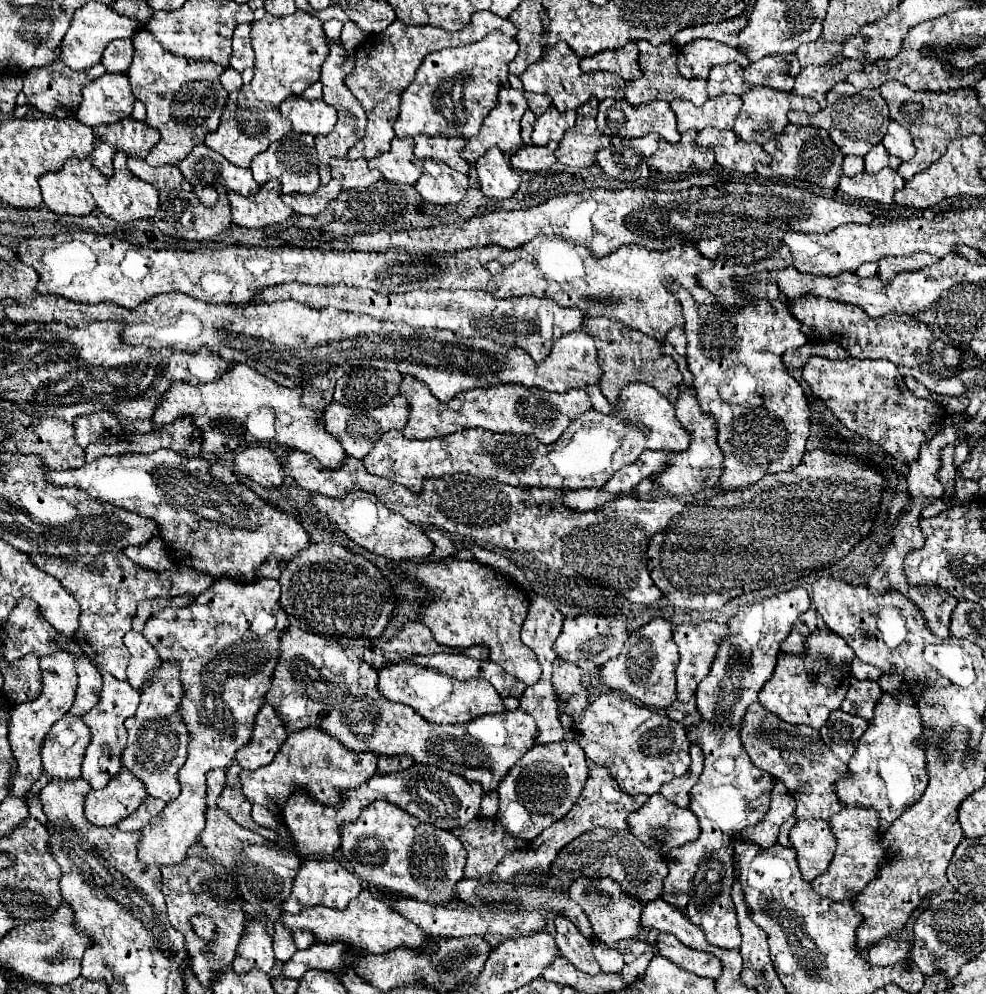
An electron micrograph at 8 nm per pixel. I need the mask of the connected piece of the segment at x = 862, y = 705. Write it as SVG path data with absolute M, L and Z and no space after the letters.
M846 663L846 671L848 671L848 677L850 677L850 689L848 689L848 695L842 701L840 709L846 711L846 713L860 715L860 717L870 721L870 717L874 715L874 705L876 705L878 697L882 695L882 689L878 687L876 681L854 679L850 675L850 663Z

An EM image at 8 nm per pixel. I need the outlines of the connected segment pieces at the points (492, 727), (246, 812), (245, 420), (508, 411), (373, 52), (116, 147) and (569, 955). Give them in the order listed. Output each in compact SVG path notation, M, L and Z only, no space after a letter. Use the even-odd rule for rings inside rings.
M290 627L282 635L282 663L278 663L278 669L274 671L274 683L268 693L268 703L274 705L274 709L278 709L278 715L284 719L288 731L298 731L316 725L326 733L330 733L332 737L338 737L338 741L342 741L348 749L358 749L358 751L370 749L372 753L378 755L410 753L416 763L436 765L450 773L462 773L466 781L480 783L484 787L484 793L498 789L500 781L506 777L512 765L528 749L536 745L536 735L538 735L536 721L522 709L506 711L500 715L482 715L480 721L462 723L462 725L428 723L412 707L406 707L402 703L392 703L386 697L382 697L378 691L378 669L368 665L362 657L342 649L332 639L302 631L298 627Z
M234 759L230 765L228 765L228 787L224 789L224 793L220 795L220 799L216 801L218 803L218 809L226 811L238 825L242 825L244 829L250 829L270 841L278 841L278 835L276 833L270 833L270 829L262 829L260 825L254 823L252 815L250 815L250 801L244 797L242 793L242 785L240 785L240 765L238 761Z
M234 365L222 381L210 385L174 385L158 407L158 413L154 413L152 422L153 427L160 429L160 425L168 425L174 417L182 417L182 413L194 413L194 421L198 421L198 427L204 431L202 451L206 453L222 455L250 443L270 443L278 439L278 445L310 453L328 469L340 469L346 457L342 443L326 431L324 411L300 405L300 395L300 387L288 389L248 365Z
M404 377L400 395L410 401L410 421L402 431L404 437L410 439L432 439L450 435L470 427L482 427L494 433L526 433L534 435L542 443L554 443L566 431L566 427L582 413L592 409L590 397L586 391L568 391L568 393L548 393L538 387L522 387L522 385L498 385L494 389L472 389L456 395L448 403L440 403L432 393L428 393L426 385L414 377ZM544 411L554 411L554 421L540 419Z
M478 11L472 15L470 23L460 31L448 32L430 25L408 26L396 19L380 35L370 35L368 45L360 45L356 49L358 65L354 67L354 73L346 77L346 85L358 97L358 101L362 103L368 115L366 135L362 137L362 141L358 141L358 145L354 145L354 149L350 149L348 159L350 161L360 157L372 159L372 157L378 157L380 153L390 151L390 141L396 137L392 125L400 113L400 95L414 81L416 69L422 65L426 55L443 48L476 43L492 31L502 31L508 37L516 37L518 33L518 29L508 19L502 19L490 11Z
M128 117L126 121L98 125L98 129L94 129L94 141L96 145L90 163L110 179L114 173L112 159L118 151L124 151L136 159L146 159L150 149L160 141L160 133L156 129L150 129L144 121Z
M554 917L554 925L556 925L554 939L558 945L558 953L564 959L568 959L576 969L588 975L598 975L600 965L592 955L592 943L586 941L586 937L578 933L576 925L572 925L572 921L566 921L564 917Z

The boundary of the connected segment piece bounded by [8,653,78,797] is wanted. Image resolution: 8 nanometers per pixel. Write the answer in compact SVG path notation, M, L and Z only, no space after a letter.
M52 653L50 657L40 659L40 669L42 669L42 681L44 689L38 699L14 705L10 713L10 747L14 753L14 759L18 761L18 771L14 775L14 785L12 785L12 795L22 797L22 793L28 793L28 789L38 781L42 775L42 765L40 765L40 749L44 743L46 733L52 729L52 725L62 719L72 703L74 703L74 689L78 683L76 677L76 657L70 657L70 653Z

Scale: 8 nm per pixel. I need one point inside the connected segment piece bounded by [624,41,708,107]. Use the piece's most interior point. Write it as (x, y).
(660, 79)

